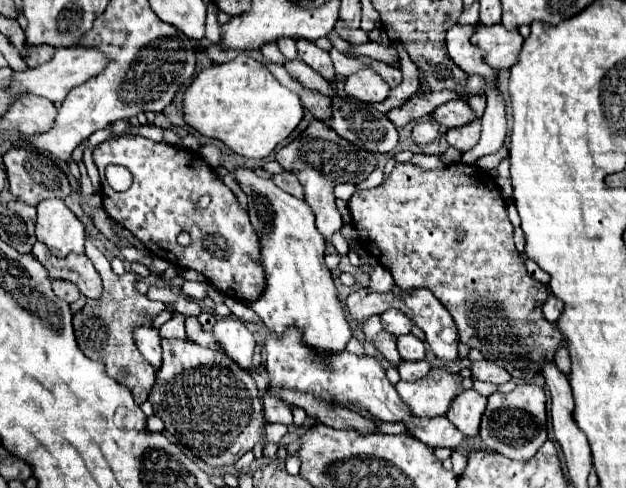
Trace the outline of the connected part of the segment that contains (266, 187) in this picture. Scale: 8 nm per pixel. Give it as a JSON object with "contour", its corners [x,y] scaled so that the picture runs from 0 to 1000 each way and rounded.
{"contour":[[[380,342],[377,363],[383,375],[383,387],[396,404],[396,441],[399,441],[399,457],[403,457],[406,473],[412,477],[412,490],[415,490],[415,543],[422,551],[422,572],[425,572],[419,605],[403,621],[406,641],[438,682],[450,682],[460,666],[479,670],[486,682],[486,703],[492,711],[508,715],[508,719],[546,719],[546,715],[553,715],[553,703],[559,699],[562,678],[559,678],[559,666],[550,650],[546,621],[543,621],[537,588],[530,580],[530,564],[518,543],[521,494],[505,473],[498,428],[482,408],[450,391],[431,367],[419,367],[393,342]]]}

